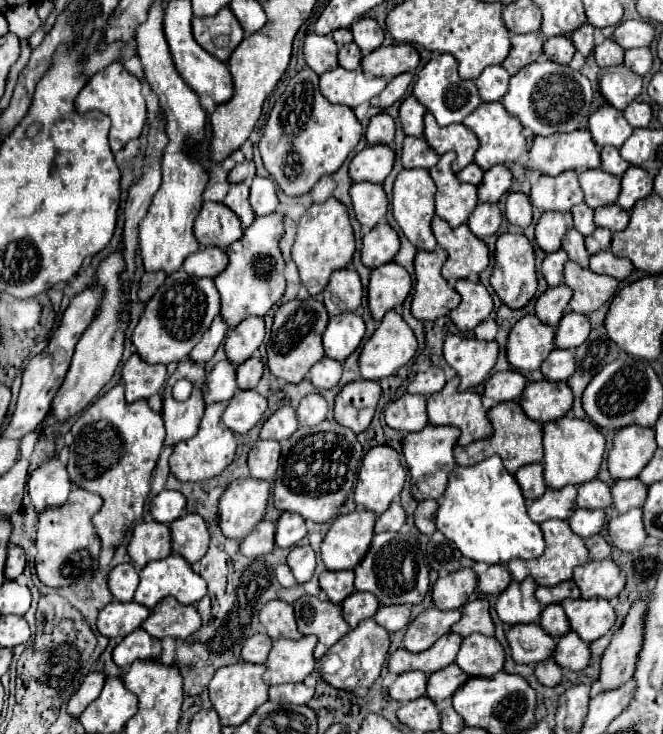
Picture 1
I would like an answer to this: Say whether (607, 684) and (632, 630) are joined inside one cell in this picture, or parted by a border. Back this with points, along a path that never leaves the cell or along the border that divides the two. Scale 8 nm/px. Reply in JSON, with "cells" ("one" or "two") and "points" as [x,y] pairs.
{"cells":"one","points":[[622,657]]}

